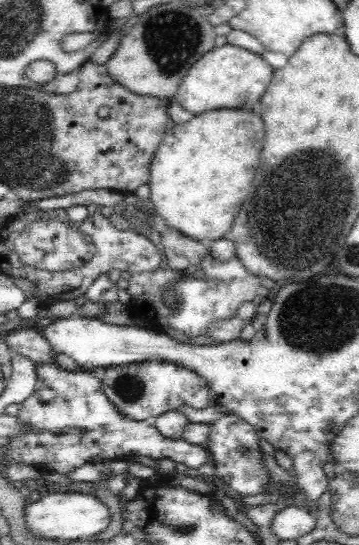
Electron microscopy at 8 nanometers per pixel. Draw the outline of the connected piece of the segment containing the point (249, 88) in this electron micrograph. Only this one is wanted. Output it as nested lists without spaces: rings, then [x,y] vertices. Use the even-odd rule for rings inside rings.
[[[233,30],[227,37],[228,44],[210,50],[208,54],[188,70],[176,93],[176,102],[192,114],[212,110],[249,110],[256,109],[266,88],[271,85],[273,72],[284,68],[288,57],[283,54],[270,56],[266,60],[266,49],[251,34],[243,30]],[[278,62],[278,68],[272,68]]]

